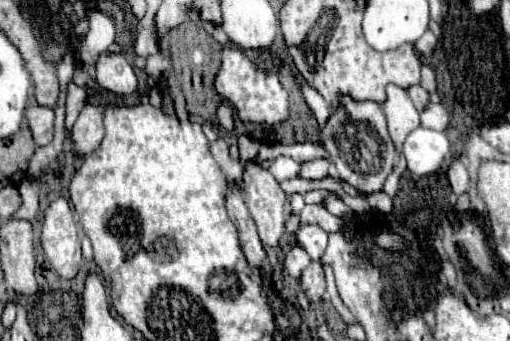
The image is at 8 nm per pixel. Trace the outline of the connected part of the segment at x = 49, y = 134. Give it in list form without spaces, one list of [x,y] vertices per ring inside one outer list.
[[[28,106],[26,108],[26,122],[32,130],[34,142],[38,146],[46,146],[54,138],[54,110],[46,106]]]

